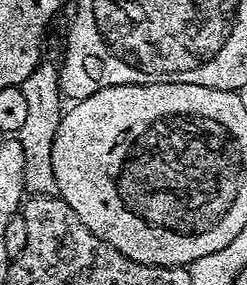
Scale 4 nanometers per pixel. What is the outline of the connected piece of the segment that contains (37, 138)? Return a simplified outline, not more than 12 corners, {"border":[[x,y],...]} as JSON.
{"border":[[49,42],[19,87],[29,196],[56,195],[62,47]]}

